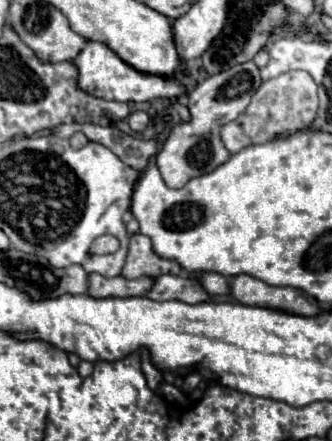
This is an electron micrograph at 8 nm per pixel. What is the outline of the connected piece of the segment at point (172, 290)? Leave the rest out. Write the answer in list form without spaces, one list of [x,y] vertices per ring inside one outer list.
[[[158,276],[154,278],[152,288],[146,292],[150,300],[180,300],[186,304],[198,304],[208,300],[208,294],[186,276]]]

